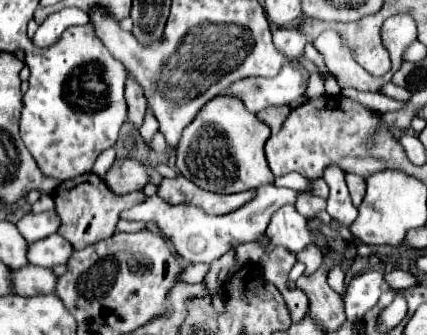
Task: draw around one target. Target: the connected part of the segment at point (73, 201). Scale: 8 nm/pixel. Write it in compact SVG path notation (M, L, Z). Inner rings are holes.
M84 173L74 179L62 181L54 191L56 213L60 217L58 235L62 235L74 249L84 249L92 243L108 239L116 231L116 223L124 209L140 203L144 193L130 193L130 195L116 195L108 189L108 185L94 173Z

